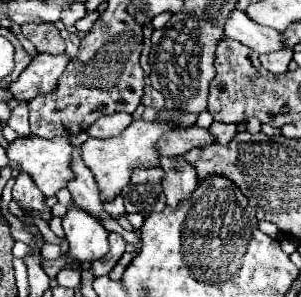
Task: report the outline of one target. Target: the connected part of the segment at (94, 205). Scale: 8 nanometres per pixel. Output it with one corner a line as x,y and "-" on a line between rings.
79,148
73,150
71,168
73,168
73,180
67,184
67,188
69,188
75,204
89,210
89,212
93,212
95,216
109,218
107,214
103,214
103,204
99,200
99,190
97,190
95,178
91,176
91,170
83,164

